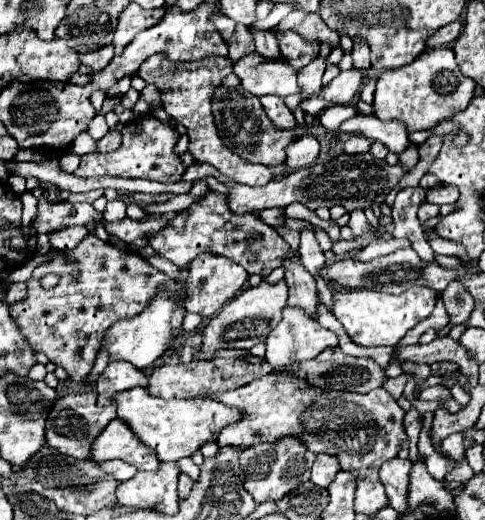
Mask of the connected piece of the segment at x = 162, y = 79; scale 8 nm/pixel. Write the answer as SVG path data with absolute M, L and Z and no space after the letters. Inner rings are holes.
M158 52L154 56L150 56L138 70L138 76L144 78L146 82L152 82L158 86L158 90L162 92L162 106L164 110L182 126L186 126L188 138L190 138L190 146L188 146L188 154L196 160L196 162L208 162L214 168L218 168L222 174L230 176L232 180L236 180L238 184L258 184L264 186L266 182L272 180L274 172L270 168L266 168L264 164L252 164L246 162L244 158L240 158L238 154L234 154L232 150L228 150L214 126L214 118L212 118L212 110L210 110L210 100L212 100L212 92L214 88L232 72L232 62L230 58L224 56L206 56L202 60L194 60L194 62L174 62L170 60L166 54Z

